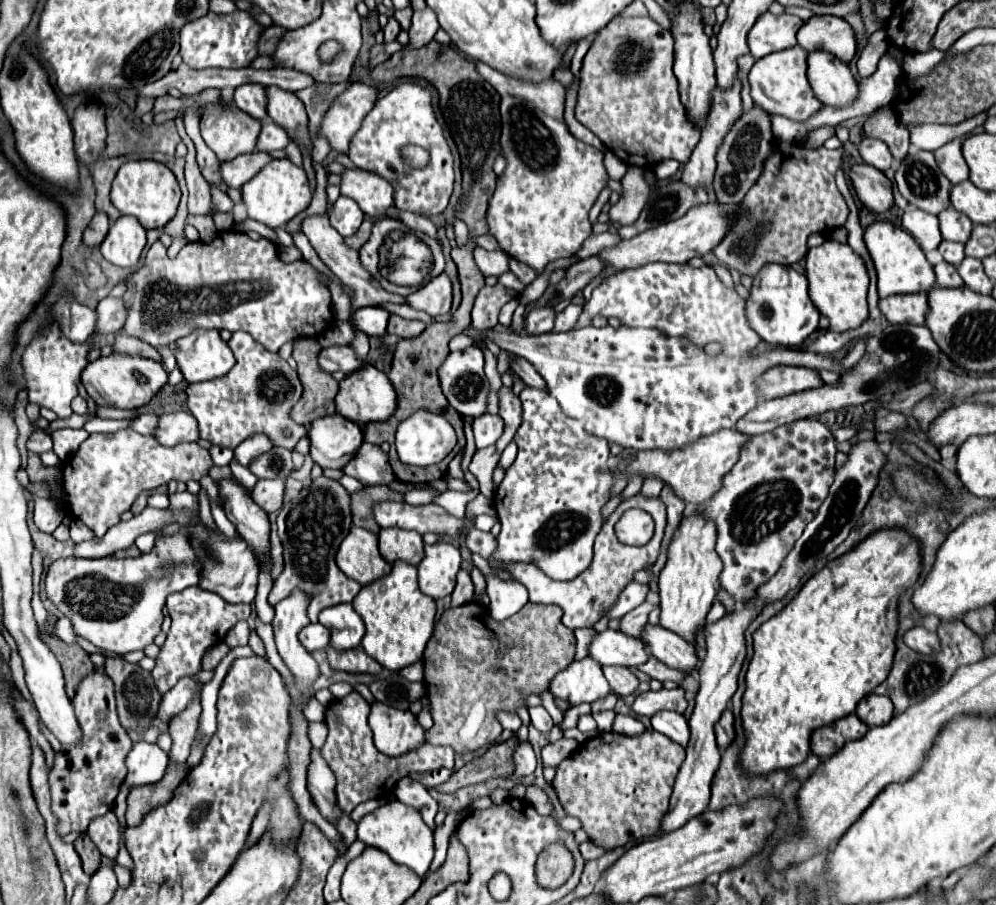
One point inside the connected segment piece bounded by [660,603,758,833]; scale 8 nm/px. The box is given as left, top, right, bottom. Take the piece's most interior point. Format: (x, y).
(725, 650)

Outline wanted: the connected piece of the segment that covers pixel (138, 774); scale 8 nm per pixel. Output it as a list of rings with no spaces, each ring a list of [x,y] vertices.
[[[136,741],[126,757],[126,783],[130,787],[148,785],[160,781],[168,765],[168,755],[156,745],[148,741]]]

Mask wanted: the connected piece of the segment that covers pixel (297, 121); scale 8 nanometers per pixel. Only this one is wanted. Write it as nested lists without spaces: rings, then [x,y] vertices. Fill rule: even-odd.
[[[268,87],[268,115],[274,123],[286,129],[290,139],[298,139],[300,143],[310,143],[310,135],[306,129],[308,117],[304,111],[304,103],[296,97],[296,93],[284,91],[280,87]]]

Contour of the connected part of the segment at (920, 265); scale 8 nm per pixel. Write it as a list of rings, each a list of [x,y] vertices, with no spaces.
[[[876,221],[864,231],[864,241],[878,273],[880,299],[890,297],[890,295],[902,295],[902,293],[922,293],[922,291],[928,291],[936,283],[934,267],[928,263],[920,245],[916,245],[916,241],[904,229],[888,221]]]

